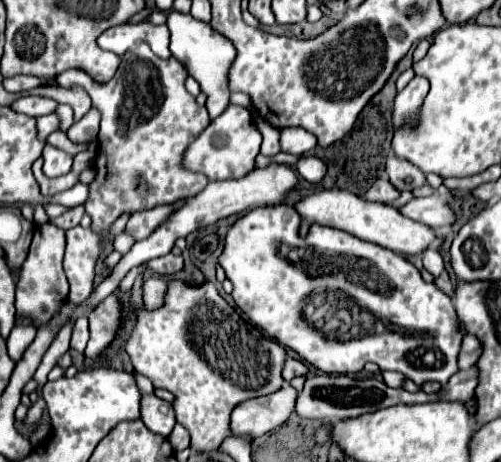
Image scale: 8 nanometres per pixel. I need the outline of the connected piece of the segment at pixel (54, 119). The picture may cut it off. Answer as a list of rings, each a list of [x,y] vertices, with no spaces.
[[[50,113],[50,115],[44,115],[44,117],[38,117],[38,137],[44,141],[50,133],[58,131],[60,129],[60,117],[56,113]]]

